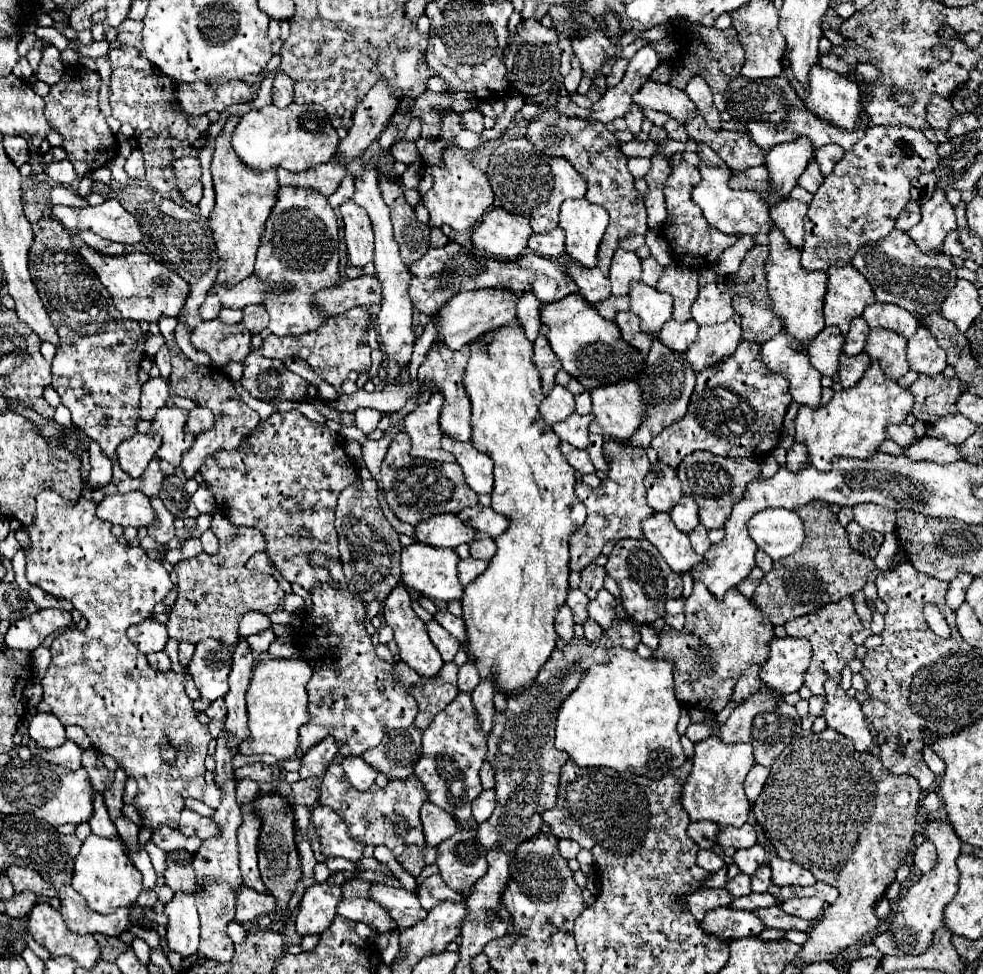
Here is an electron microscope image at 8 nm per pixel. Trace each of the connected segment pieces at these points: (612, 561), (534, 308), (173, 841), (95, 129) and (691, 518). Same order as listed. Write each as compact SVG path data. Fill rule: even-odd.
M621 539L615 543L615 549L609 555L605 565L609 577L613 577L619 585L623 609L629 617L633 617L639 625L651 625L657 619L665 617L665 601L677 599L683 593L681 575L669 569L661 553L657 553L655 545L647 539Z
M525 293L519 303L517 303L517 319L525 329L525 337L529 341L535 341L541 329L541 319L539 319L539 307L541 303L533 293Z
M161 825L151 836L152 842L164 851L174 851L184 848L190 853L198 851L202 840L197 837L186 837L177 830L171 829L166 825Z
M81 63L67 65L59 83L55 83L45 101L45 119L57 133L63 135L63 149L67 151L67 159L73 163L75 173L79 177L91 175L95 169L107 165L117 155L117 137L109 129L103 113L97 107L101 77L99 73L87 69Z
M681 497L681 501L671 511L671 519L673 519L673 523L677 525L679 531L691 533L699 523L697 503L691 497Z

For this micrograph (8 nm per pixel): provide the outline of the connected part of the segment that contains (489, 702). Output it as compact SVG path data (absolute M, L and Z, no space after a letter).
M487 677L483 679L475 691L471 693L473 697L473 709L479 717L479 725L485 733L491 733L493 729L493 717L495 717L495 709L493 709L493 693L495 693L495 683Z

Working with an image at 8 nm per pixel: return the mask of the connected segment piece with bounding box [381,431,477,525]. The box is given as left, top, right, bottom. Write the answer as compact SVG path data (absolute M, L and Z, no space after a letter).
M405 431L397 433L381 465L381 475L383 475L389 507L401 521L409 525L417 525L419 521L431 515L455 513L465 507L477 505L477 493L473 493L469 485L465 483L459 463L437 463L437 461L415 459L409 455L409 449L411 449L411 443L409 443L407 433Z

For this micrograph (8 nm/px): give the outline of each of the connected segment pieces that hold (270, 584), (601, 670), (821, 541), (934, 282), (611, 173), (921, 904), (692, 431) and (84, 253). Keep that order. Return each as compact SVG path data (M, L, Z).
M215 511L211 531L217 535L221 545L217 555L201 553L193 559L183 559L175 565L179 595L165 627L169 631L169 637L175 637L177 641L197 643L199 639L213 637L227 645L235 645L239 641L237 637L239 617L247 611L261 611L261 613L279 611L285 591L279 587L273 575L249 571L245 567L245 563L253 553L265 549L265 537L261 535L259 529L237 527L223 513Z
M613 647L605 665L593 665L581 677L579 687L563 701L555 723L555 747L569 753L577 767L611 767L615 771L631 771L649 779L661 779L687 759L679 743L677 721L681 705L673 689L673 663L663 659L643 659L635 651Z
M811 501L795 509L805 525L805 541L797 553L775 561L773 569L763 575L753 595L753 605L761 609L773 625L785 625L789 619L807 615L827 603L855 595L867 583L867 575L877 567L871 559L857 555L847 541L847 533L825 501Z
M893 229L883 239L865 243L851 263L871 283L877 301L895 303L913 315L929 315L937 311L957 281L951 257L945 253L923 253L913 239L899 229Z
M547 109L539 117L531 119L527 123L525 131L527 141L533 143L537 153L545 157L565 157L575 169L585 177L587 181L587 193L585 199L589 203L597 203L607 209L611 215L611 223L625 223L625 225L609 225L603 241L599 245L599 255L597 255L597 265L593 269L585 269L577 263L567 265L569 275L575 279L581 295L589 303L603 301L611 293L611 283L609 283L609 265L611 257L617 249L639 249L645 245L645 233L647 233L647 215L645 215L645 205L641 193L633 185L633 175L627 169L627 157L619 149L619 141L615 135L603 125L603 123L589 123L587 119L581 117L569 117L559 113L557 109Z
M931 817L925 829L925 837L933 841L937 847L937 865L927 875L909 887L905 897L897 905L897 913L893 919L893 929L873 939L873 945L881 949L885 955L921 955L929 947L935 931L943 927L943 907L953 899L957 893L957 857L961 855L961 839L955 835L955 829L947 821L947 817Z
M741 341L737 351L723 359L721 365L697 373L697 385L685 419L659 433L651 447L657 451L659 459L673 469L677 469L685 455L699 449L723 457L753 457L761 461L779 443L789 403L789 381L765 369L761 345Z
M85 245L83 249L79 247L79 253L95 269L101 283L111 293L115 307L121 311L125 319L157 323L161 317L179 317L183 303L189 297L189 285L175 271L167 271L167 267L165 271L161 271L161 265L151 255L127 253L127 255L117 255L117 257L105 257Z

